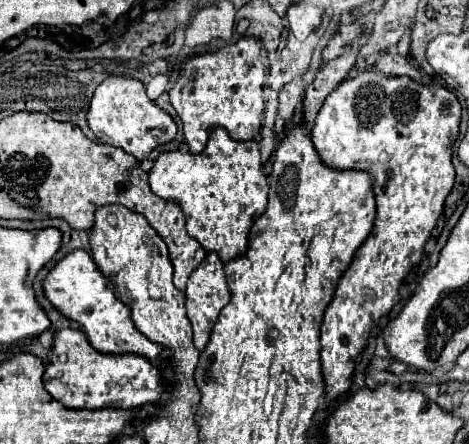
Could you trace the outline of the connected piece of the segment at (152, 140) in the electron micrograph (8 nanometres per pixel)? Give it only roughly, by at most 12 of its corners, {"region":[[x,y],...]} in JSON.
{"region":[[110,76],[90,100],[100,142],[146,158],[176,124],[140,80]]}

